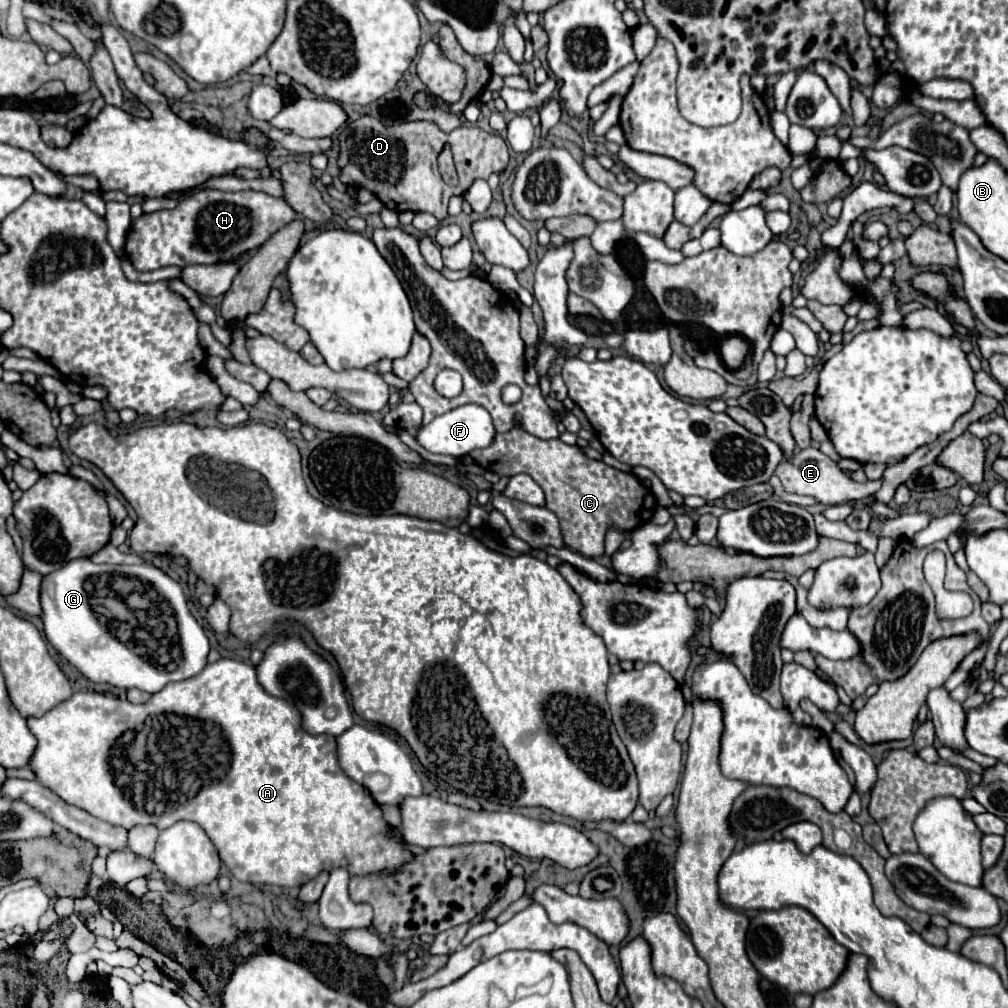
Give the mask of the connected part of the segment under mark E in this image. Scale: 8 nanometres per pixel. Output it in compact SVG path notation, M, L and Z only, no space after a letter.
M811 446L805 450L799 450L797 454L793 454L791 458L783 460L777 470L775 476L781 480L783 488L787 492L795 492L795 494L807 494L817 498L821 504L825 506L835 506L835 504L845 504L851 500L865 500L869 496L873 496L883 480L867 480L867 482L855 482L845 470L841 470L837 466L837 462L833 462L829 456L825 456L819 448Z

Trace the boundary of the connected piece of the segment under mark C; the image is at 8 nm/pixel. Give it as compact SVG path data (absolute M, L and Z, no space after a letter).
M515 416L509 432L497 434L489 448L469 452L469 458L501 478L509 478L519 472L529 474L545 492L545 506L557 514L565 544L587 558L603 556L605 534L611 528L619 532L633 532L647 524L657 510L657 498L641 480L637 480L635 474L615 470L601 460L593 460L579 446L569 446L559 438L541 440L525 432L521 428L521 416Z

